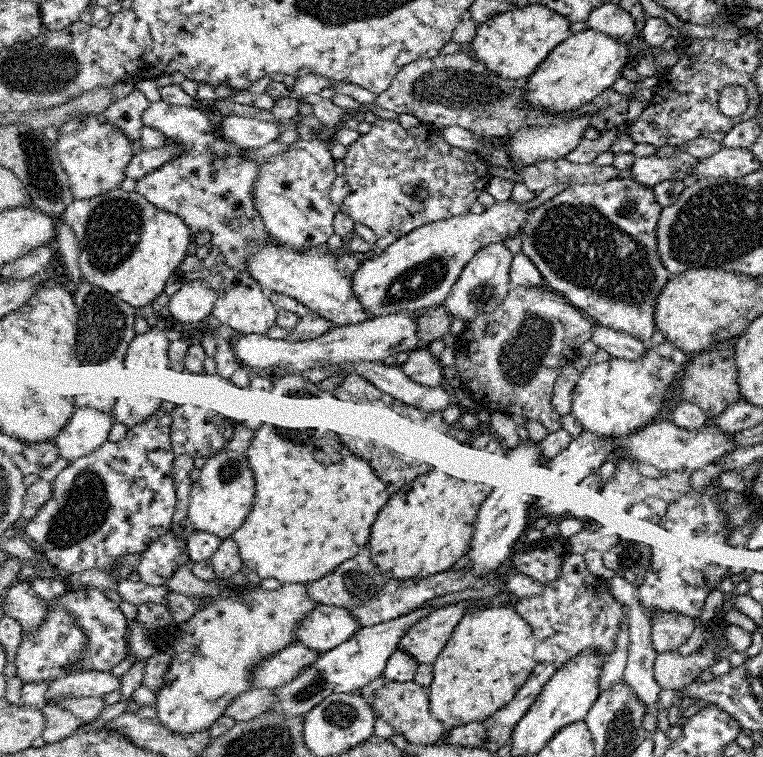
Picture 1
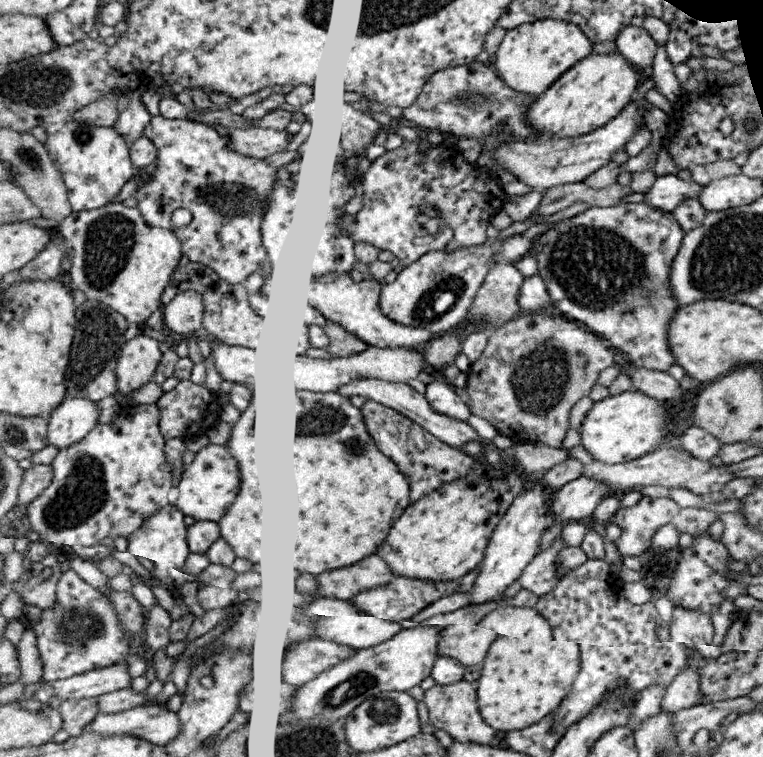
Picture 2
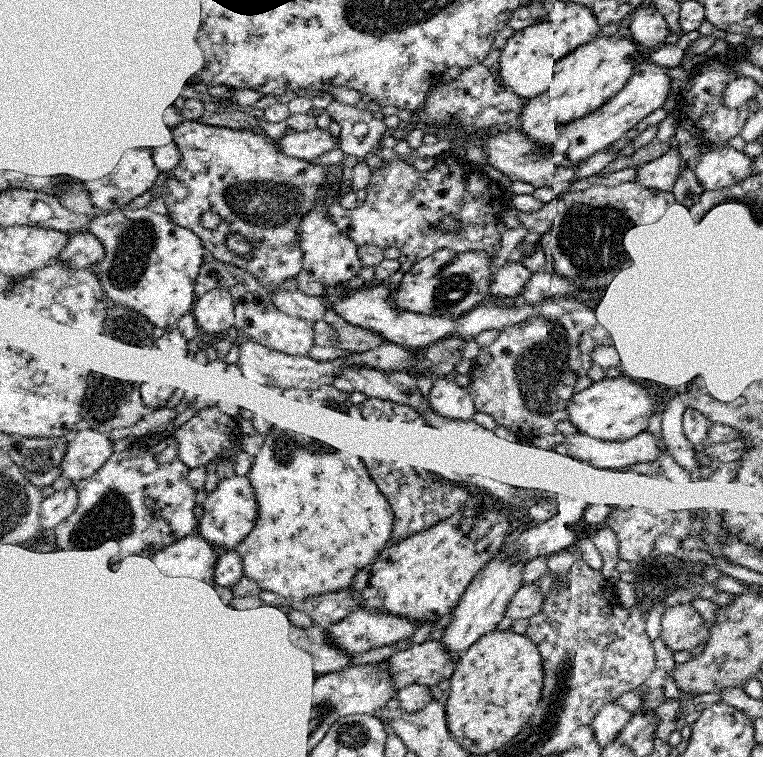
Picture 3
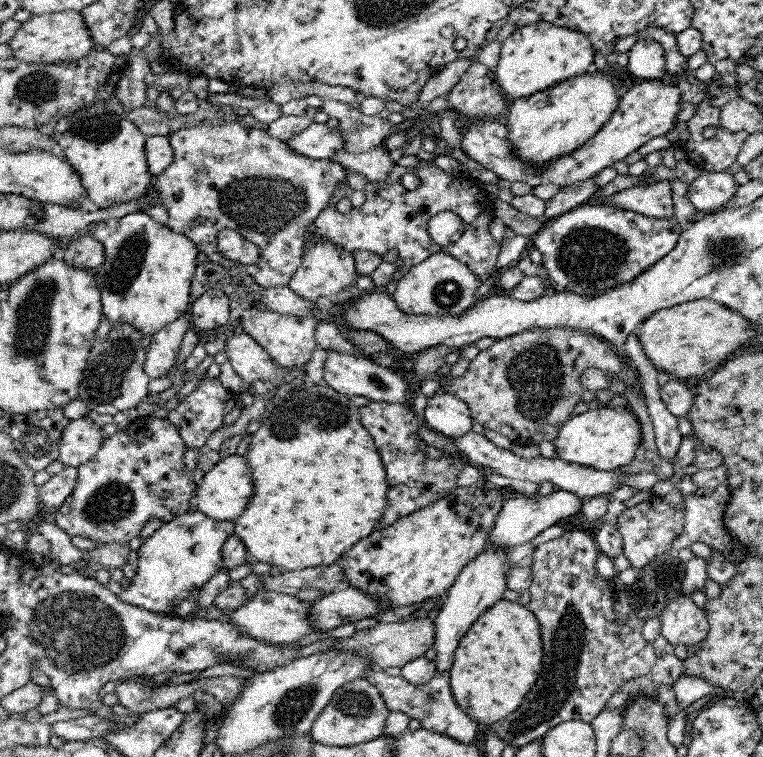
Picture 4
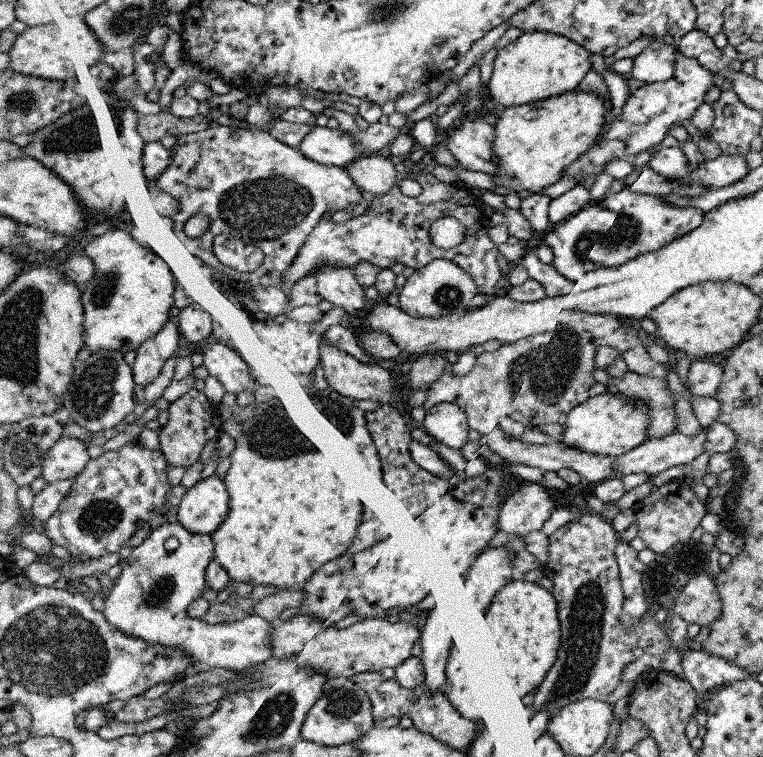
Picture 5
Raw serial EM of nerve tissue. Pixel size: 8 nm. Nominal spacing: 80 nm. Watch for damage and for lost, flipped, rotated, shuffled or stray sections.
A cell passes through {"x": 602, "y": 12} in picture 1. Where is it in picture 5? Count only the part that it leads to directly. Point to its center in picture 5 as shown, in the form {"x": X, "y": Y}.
{"x": 657, "y": 64}

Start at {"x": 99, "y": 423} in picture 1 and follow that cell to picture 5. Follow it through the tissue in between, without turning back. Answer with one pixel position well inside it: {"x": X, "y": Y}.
{"x": 70, "y": 457}

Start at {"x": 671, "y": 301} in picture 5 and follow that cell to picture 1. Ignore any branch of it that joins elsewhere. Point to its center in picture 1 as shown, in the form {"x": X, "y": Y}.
{"x": 699, "y": 308}

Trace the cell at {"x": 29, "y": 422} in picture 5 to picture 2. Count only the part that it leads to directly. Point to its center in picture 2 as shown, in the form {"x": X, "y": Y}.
{"x": 23, "y": 438}

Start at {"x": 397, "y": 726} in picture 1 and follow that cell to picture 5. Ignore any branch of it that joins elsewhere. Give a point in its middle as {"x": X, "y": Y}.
{"x": 437, "y": 716}

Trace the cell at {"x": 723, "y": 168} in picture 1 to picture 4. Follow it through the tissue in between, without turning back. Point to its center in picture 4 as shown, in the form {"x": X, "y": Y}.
{"x": 710, "y": 192}

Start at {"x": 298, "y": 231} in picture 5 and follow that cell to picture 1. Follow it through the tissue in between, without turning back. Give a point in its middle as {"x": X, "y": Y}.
{"x": 212, "y": 185}

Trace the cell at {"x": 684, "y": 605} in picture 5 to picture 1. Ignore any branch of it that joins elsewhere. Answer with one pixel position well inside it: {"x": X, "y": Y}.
{"x": 670, "y": 630}

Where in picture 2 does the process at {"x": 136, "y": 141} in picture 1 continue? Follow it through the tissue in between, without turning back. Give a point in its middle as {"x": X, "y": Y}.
{"x": 132, "y": 125}

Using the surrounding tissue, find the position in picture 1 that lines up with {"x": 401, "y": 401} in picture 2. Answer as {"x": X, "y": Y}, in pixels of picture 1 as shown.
{"x": 380, "y": 379}

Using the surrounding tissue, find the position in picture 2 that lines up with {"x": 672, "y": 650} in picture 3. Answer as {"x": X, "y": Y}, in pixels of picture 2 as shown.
{"x": 704, "y": 652}

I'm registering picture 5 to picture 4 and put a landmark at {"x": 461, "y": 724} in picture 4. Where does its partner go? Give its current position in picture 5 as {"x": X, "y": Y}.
{"x": 451, "y": 724}

